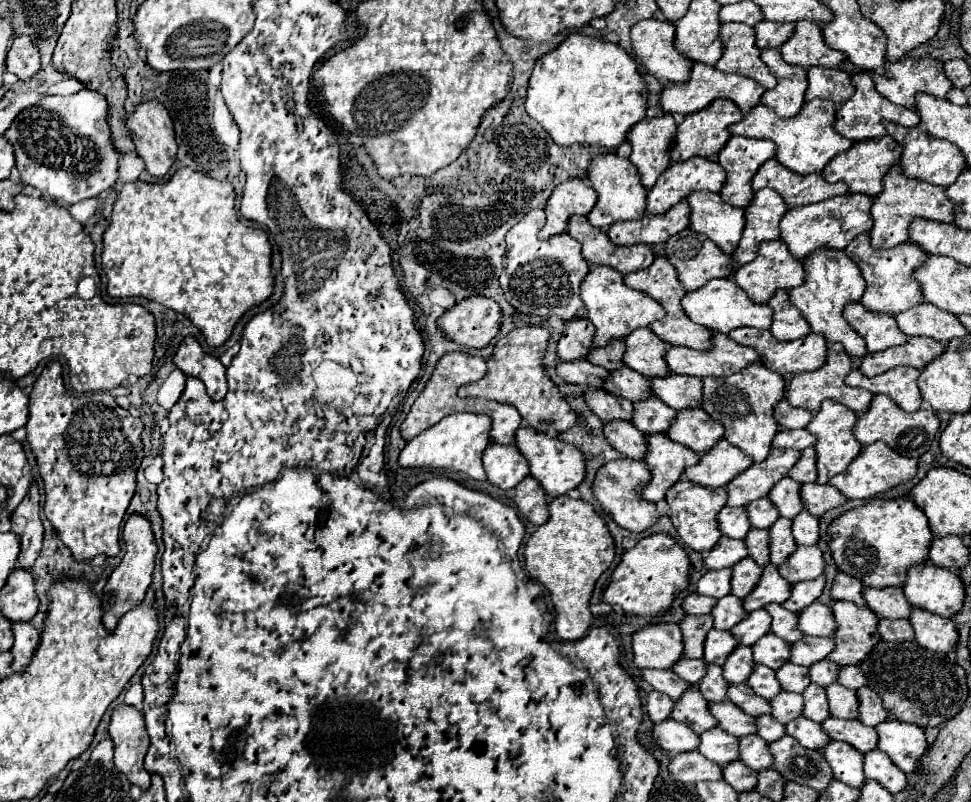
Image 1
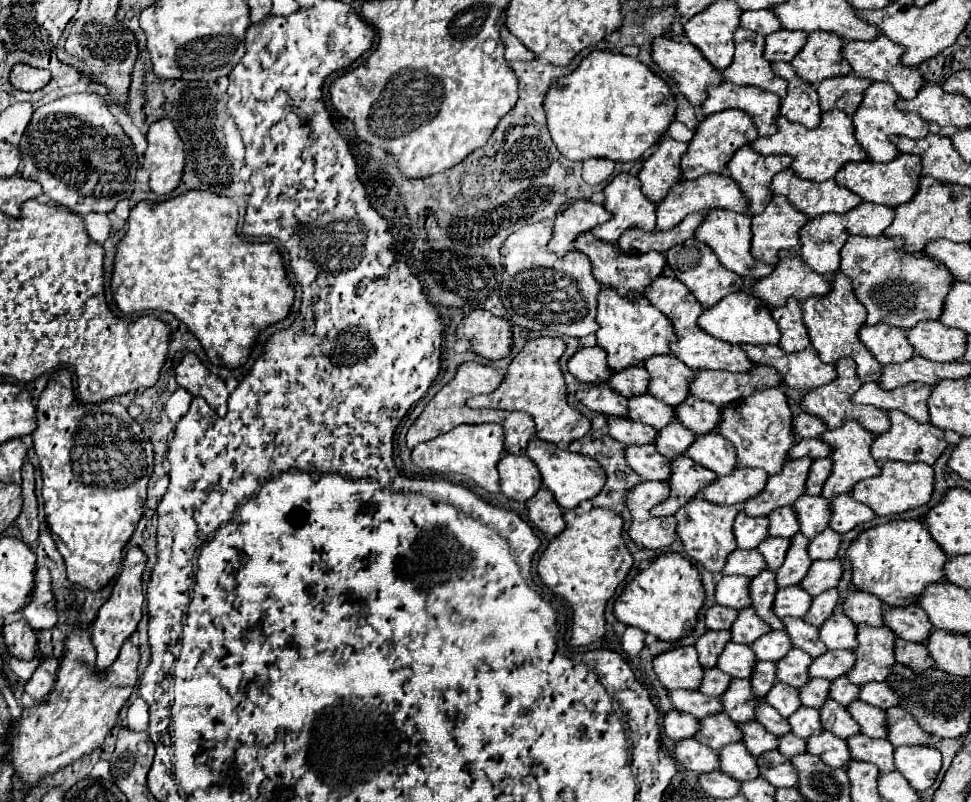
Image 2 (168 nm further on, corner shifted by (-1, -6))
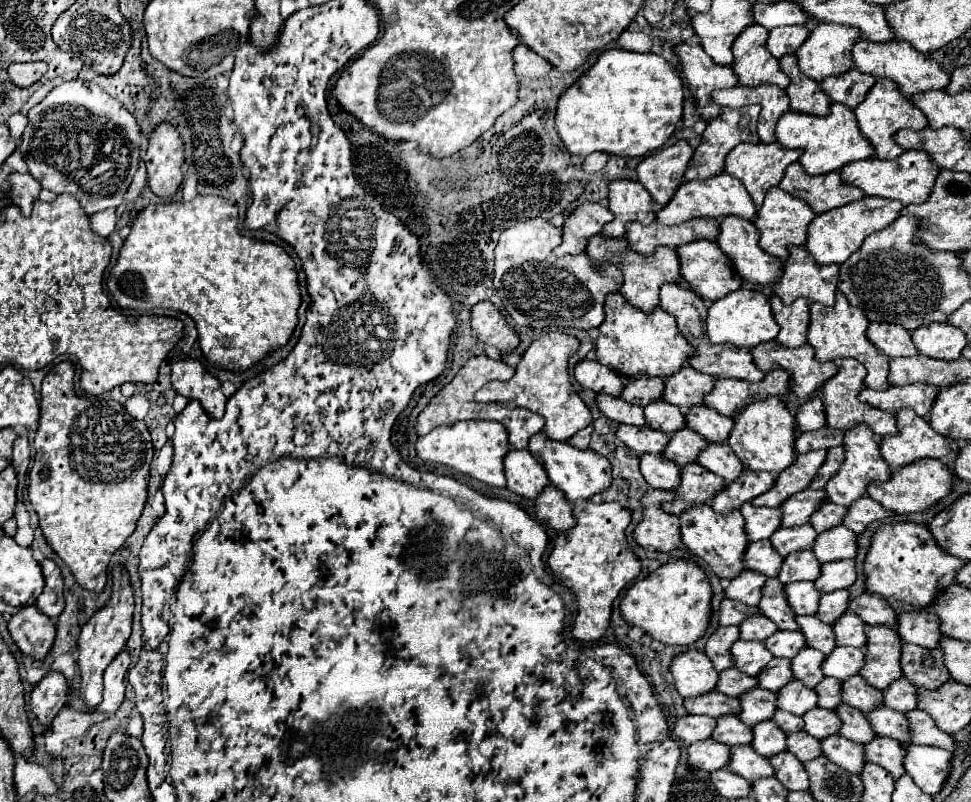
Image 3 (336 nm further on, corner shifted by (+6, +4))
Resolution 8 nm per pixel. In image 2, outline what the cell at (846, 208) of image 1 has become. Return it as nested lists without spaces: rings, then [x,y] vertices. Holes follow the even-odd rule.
[[[861,202],[859,206],[855,206],[853,210],[849,210],[845,214],[817,216],[801,228],[801,234],[799,234],[801,250],[799,250],[799,254],[805,262],[805,266],[815,270],[817,274],[833,274],[839,270],[839,260],[841,260],[839,252],[851,234],[881,236],[885,232],[885,228],[889,226],[889,222],[893,222],[893,208],[887,208],[881,204],[869,204],[869,202]]]

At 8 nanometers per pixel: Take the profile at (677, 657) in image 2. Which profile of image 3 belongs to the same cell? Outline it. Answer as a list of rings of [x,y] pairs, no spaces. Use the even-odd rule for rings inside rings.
[[[690,650],[674,658],[670,672],[676,680],[676,690],[682,698],[694,698],[708,694],[716,688],[718,672],[704,652]]]

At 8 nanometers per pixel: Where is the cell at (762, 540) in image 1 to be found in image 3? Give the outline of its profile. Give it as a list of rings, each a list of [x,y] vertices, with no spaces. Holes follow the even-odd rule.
[[[806,524],[806,526],[794,526],[794,528],[780,528],[770,538],[770,542],[782,556],[788,556],[792,552],[812,550],[816,536],[818,536],[818,532],[814,528],[810,528],[810,524]]]

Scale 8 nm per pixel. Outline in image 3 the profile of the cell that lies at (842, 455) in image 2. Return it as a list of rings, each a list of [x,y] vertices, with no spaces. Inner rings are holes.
[[[856,426],[852,430],[848,430],[844,434],[844,448],[846,448],[846,460],[844,460],[840,472],[836,476],[832,476],[830,482],[826,484],[826,492],[828,492],[830,502],[848,508],[858,498],[866,496],[866,488],[868,488],[870,482],[874,482],[874,480],[878,480],[878,482],[890,480],[892,472],[890,472],[890,466],[882,460],[882,456],[880,456],[880,440],[878,440],[878,436],[874,436],[874,432],[870,432],[870,428]]]

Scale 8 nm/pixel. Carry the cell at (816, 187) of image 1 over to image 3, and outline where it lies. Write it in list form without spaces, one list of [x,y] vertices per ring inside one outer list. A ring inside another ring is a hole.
[[[790,164],[790,168],[786,170],[786,176],[782,178],[780,188],[808,202],[816,214],[822,214],[864,198],[862,190],[842,182],[840,172],[810,176],[804,172],[800,164]]]

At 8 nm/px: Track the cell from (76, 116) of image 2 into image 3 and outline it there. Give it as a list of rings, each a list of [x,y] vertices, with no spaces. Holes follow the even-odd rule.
[[[72,80],[56,86],[38,106],[28,112],[28,128],[22,136],[24,160],[30,174],[42,188],[54,194],[72,194],[80,200],[86,214],[96,214],[106,208],[118,208],[140,164],[140,126],[136,118],[100,86],[84,80]],[[100,150],[106,150],[106,166],[100,166]]]

